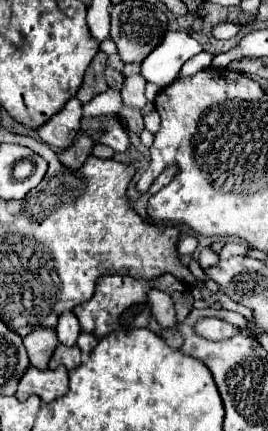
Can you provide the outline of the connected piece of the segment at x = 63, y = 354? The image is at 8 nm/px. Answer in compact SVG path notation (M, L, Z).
M58 345L52 359L50 359L50 369L56 369L58 365L64 365L68 371L76 369L80 365L80 349L78 347L64 347Z

